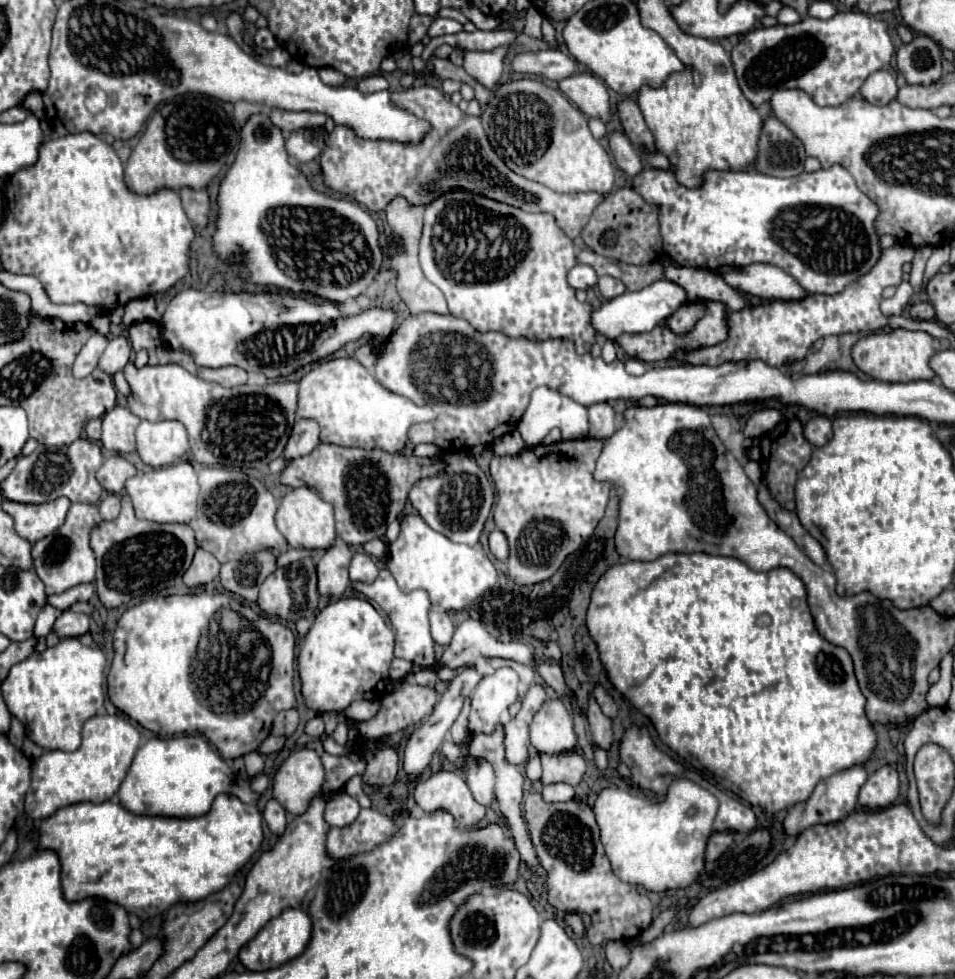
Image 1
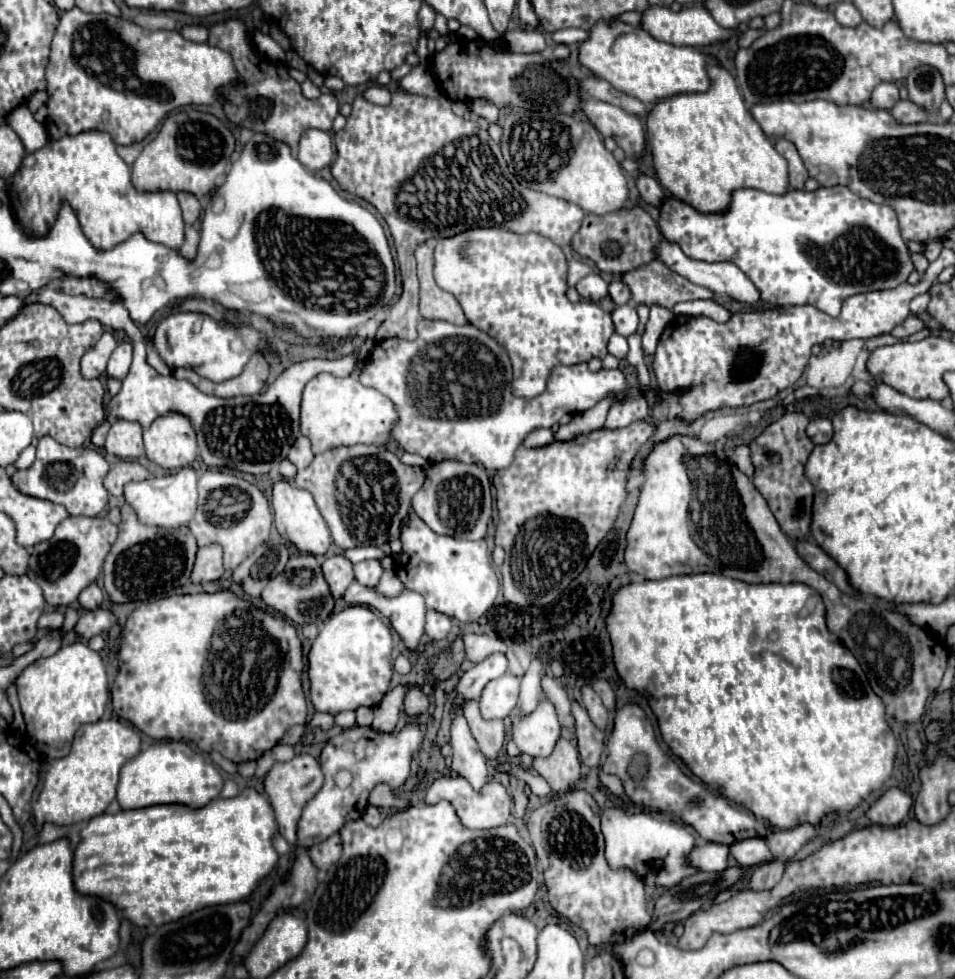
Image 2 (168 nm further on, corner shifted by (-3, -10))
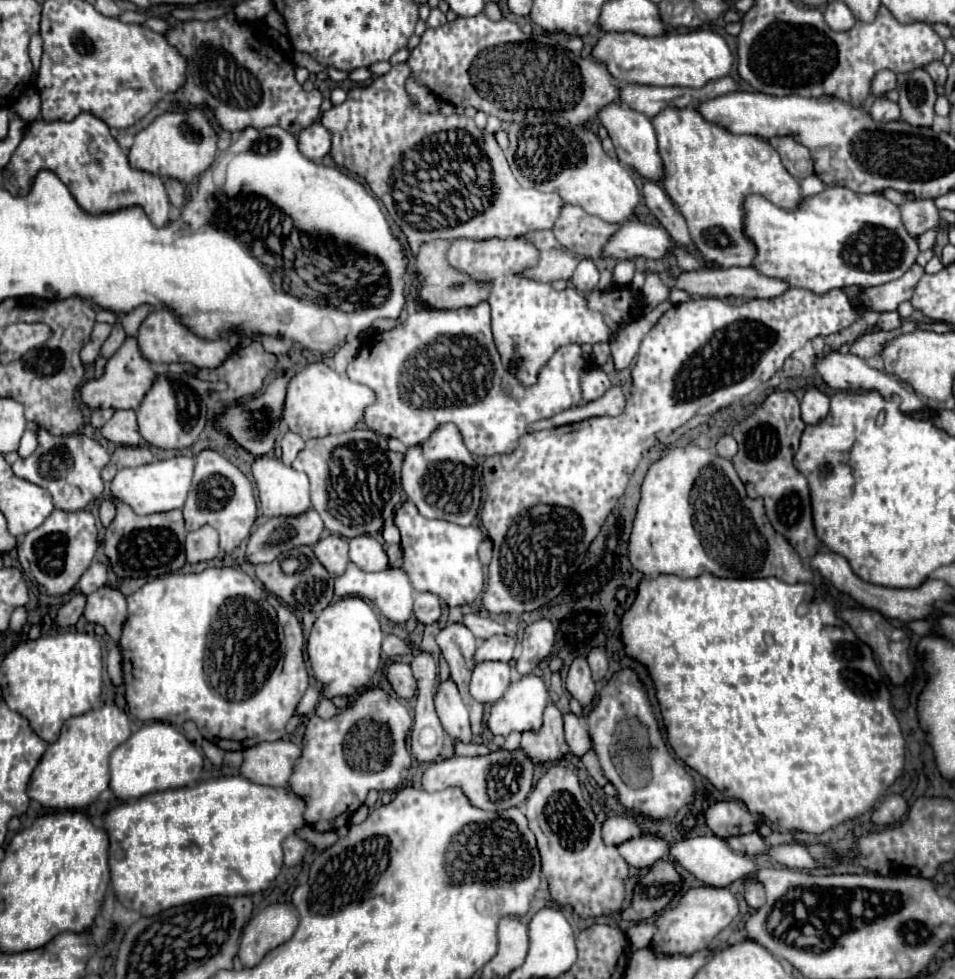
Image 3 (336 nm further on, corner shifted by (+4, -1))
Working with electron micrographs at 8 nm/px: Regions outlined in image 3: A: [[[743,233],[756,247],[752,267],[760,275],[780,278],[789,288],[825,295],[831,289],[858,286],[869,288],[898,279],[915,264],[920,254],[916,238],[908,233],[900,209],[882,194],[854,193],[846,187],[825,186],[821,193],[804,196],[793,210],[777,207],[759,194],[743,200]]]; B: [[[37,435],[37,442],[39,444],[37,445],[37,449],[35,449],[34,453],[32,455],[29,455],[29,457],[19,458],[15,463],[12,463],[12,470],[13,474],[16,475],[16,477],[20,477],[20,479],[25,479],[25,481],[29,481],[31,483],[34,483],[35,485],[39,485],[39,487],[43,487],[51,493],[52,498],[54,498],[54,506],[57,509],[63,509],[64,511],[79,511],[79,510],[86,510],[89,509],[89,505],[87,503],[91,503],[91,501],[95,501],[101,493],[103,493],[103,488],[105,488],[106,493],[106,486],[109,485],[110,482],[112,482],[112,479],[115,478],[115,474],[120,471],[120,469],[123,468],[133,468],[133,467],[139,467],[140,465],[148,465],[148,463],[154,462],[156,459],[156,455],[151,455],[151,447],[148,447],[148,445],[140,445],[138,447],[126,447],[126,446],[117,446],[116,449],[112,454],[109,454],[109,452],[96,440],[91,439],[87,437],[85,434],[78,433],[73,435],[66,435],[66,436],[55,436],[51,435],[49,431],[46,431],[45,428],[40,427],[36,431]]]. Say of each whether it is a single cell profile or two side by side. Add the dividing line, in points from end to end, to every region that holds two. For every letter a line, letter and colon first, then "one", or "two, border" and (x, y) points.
A: one
B: two, border (110, 454), (108, 462), (101, 470), (101, 477), (106, 485)

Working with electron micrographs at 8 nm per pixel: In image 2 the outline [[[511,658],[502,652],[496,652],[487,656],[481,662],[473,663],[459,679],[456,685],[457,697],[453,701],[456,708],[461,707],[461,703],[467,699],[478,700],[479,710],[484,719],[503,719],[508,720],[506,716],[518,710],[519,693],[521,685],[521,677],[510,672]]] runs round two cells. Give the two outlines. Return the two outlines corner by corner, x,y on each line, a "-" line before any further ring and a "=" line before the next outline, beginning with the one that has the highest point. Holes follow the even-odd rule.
496,652
487,656
481,662
473,663
459,679
456,685
457,697
453,701
456,708
461,707
461,703
467,699
479,700
482,695
482,689
492,679
499,678
510,672
511,658
502,652
=
509,672
499,678
492,679
482,689
482,695
479,701
479,710
484,719
503,719
508,720
506,716
512,712
518,710
519,705
519,693
520,693
521,677
515,675
513,672

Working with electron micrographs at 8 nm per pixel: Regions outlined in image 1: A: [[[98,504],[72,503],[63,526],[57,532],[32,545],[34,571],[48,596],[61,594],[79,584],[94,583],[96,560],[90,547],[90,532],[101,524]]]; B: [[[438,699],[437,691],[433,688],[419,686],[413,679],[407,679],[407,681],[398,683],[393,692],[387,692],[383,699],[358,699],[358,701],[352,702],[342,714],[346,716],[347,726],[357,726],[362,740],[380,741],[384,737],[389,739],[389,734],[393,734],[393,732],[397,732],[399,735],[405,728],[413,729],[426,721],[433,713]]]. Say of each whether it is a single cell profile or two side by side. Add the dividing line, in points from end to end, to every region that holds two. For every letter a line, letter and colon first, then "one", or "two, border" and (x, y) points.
A: one
B: two, border (380, 699), (379, 708), (369, 719), (346, 719)

